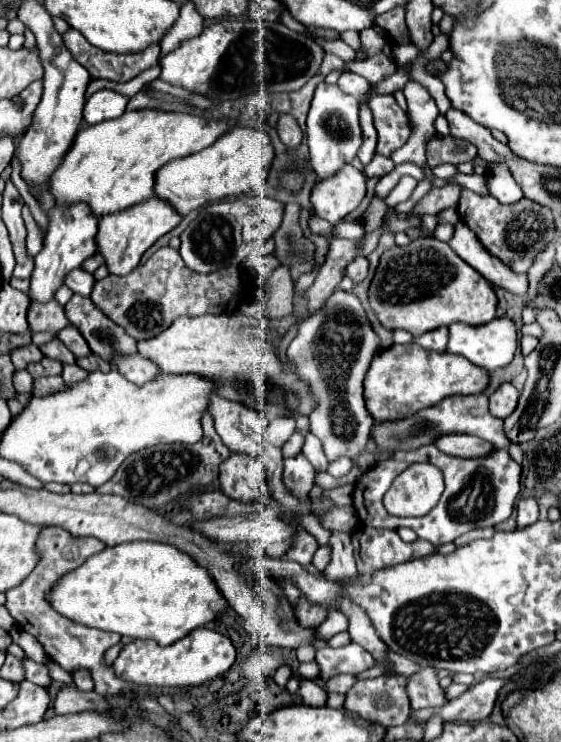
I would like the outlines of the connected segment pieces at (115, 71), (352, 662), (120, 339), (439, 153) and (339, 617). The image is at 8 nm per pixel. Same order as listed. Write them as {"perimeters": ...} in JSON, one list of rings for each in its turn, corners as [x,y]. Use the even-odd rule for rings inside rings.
{"perimeters":[[[[74,28],[64,34],[64,44],[92,78],[106,78],[114,82],[128,82],[136,78],[140,72],[156,66],[160,58],[158,44],[152,44],[152,48],[136,54],[100,52],[100,48],[92,48],[92,44],[88,44],[88,40]]],[[[350,642],[340,648],[324,646],[316,652],[316,662],[320,664],[320,678],[328,680],[334,674],[358,674],[374,666],[372,656],[360,648],[360,644]]],[[[74,294],[64,306],[64,314],[70,320],[70,324],[76,326],[80,334],[86,338],[90,350],[102,356],[104,360],[110,360],[112,352],[124,352],[124,354],[136,352],[136,340],[130,338],[110,318],[106,318],[92,304],[90,298]]],[[[432,138],[426,144],[426,162],[430,168],[436,168],[440,164],[462,164],[462,162],[470,162],[474,156],[478,154],[478,148],[474,144],[470,144],[468,140],[460,140],[460,138]]],[[[330,610],[328,618],[318,628],[318,636],[324,638],[324,640],[330,640],[334,634],[338,634],[338,632],[342,632],[346,628],[348,628],[348,618],[344,614],[336,612],[336,610]]]]}

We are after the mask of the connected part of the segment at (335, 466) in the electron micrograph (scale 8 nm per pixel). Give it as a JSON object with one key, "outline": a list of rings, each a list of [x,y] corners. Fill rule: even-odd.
{"outline":[[[338,458],[338,460],[334,460],[334,462],[330,464],[328,472],[330,472],[334,478],[340,478],[340,476],[344,476],[346,472],[349,472],[351,468],[352,460],[350,460],[350,458]]]}

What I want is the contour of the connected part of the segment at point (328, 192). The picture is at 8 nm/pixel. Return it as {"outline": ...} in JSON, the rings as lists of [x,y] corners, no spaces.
{"outline":[[[348,164],[336,176],[316,184],[312,188],[310,202],[320,218],[328,220],[330,224],[338,224],[360,206],[364,196],[366,176]]]}

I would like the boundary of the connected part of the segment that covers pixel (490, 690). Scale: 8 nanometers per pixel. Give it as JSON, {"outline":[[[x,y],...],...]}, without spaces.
{"outline":[[[484,678],[464,694],[448,702],[440,708],[412,709],[412,717],[420,723],[426,723],[431,716],[440,716],[442,722],[482,722],[490,716],[492,706],[496,702],[498,690],[502,688],[502,680],[498,678]]]}

